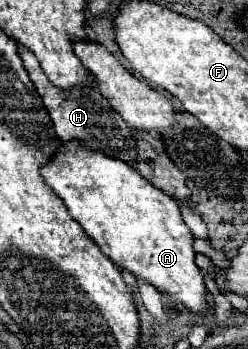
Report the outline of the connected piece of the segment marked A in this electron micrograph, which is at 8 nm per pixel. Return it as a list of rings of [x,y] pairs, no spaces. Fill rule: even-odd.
[[[70,142],[58,150],[56,160],[42,168],[42,176],[46,184],[64,200],[72,218],[84,228],[84,232],[98,244],[98,248],[118,266],[132,272],[146,284],[152,284],[162,294],[180,302],[190,314],[204,318],[208,314],[206,304],[206,282],[204,272],[196,264],[196,250],[192,248],[194,236],[186,222],[182,220],[180,206],[166,196],[162,190],[154,188],[148,180],[144,180],[134,168],[114,160],[110,156],[102,156],[102,152],[94,152],[86,148],[86,144]]]

